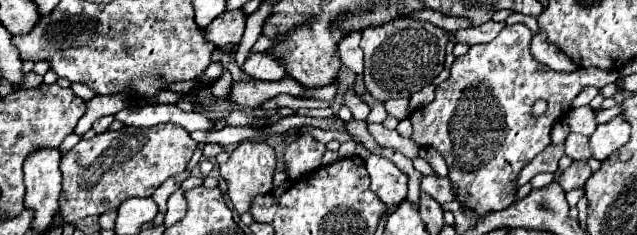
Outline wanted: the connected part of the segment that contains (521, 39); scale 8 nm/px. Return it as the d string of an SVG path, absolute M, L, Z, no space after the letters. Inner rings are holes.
M524 24L504 26L500 34L488 44L474 44L468 54L460 56L452 64L452 74L440 86L436 86L436 98L428 106L422 108L422 114L412 114L410 122L414 126L412 140L420 146L430 146L438 150L448 164L448 178L452 182L452 190L456 200L462 204L464 212L472 210L478 216L486 216L496 210L504 210L516 202L516 176L520 170L550 144L552 124L564 118L570 112L570 102L582 92L586 86L600 88L604 98L612 98L618 90L614 84L618 80L618 72L604 72L600 68L578 68L572 74L556 72L530 54L532 32ZM536 100L546 100L548 108L542 116L532 114L532 104Z

